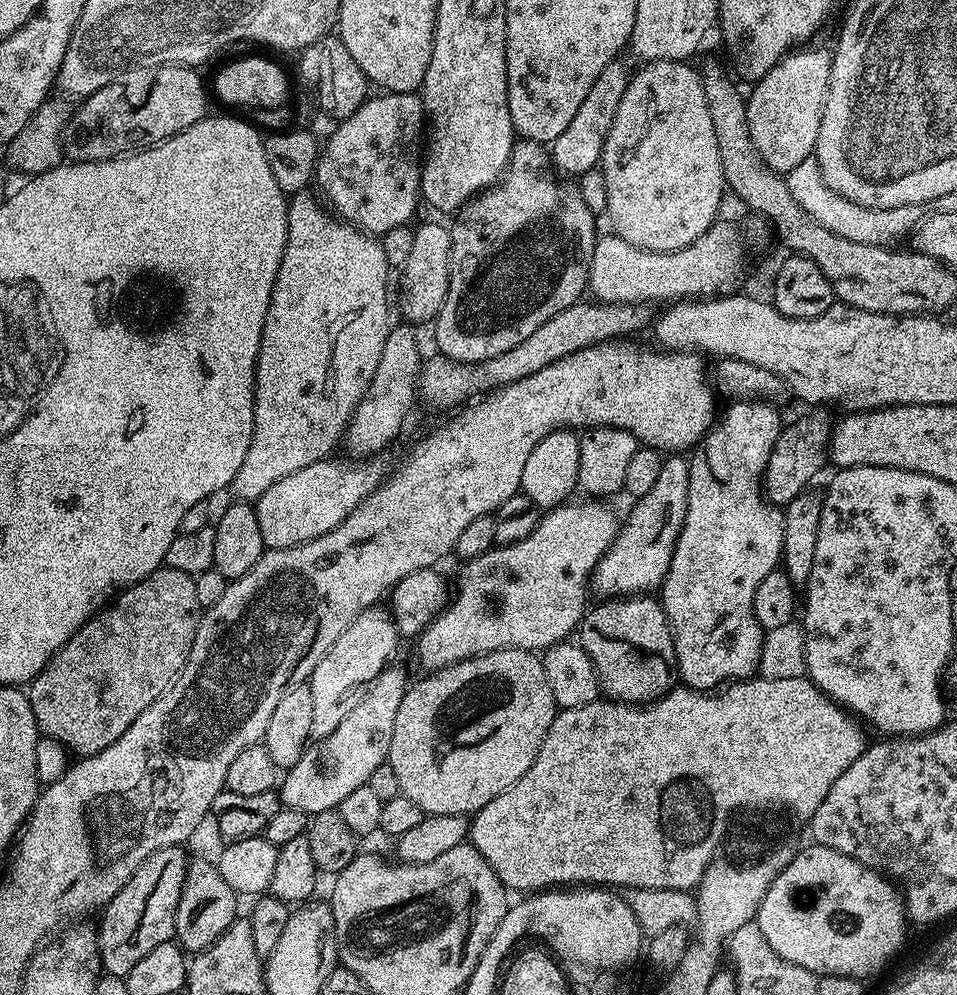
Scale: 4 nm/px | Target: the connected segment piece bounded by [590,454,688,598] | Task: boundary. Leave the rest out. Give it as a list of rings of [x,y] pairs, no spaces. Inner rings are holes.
[[[672,454],[662,462],[662,470],[658,473],[658,482],[646,490],[644,496],[635,501],[628,521],[619,525],[614,542],[602,554],[592,572],[590,588],[593,593],[601,592],[601,597],[616,598],[633,594],[648,594],[659,589],[670,570],[670,558],[674,554],[674,546],[678,542],[678,534],[682,530],[682,522],[686,518],[688,505],[688,460],[683,455]]]

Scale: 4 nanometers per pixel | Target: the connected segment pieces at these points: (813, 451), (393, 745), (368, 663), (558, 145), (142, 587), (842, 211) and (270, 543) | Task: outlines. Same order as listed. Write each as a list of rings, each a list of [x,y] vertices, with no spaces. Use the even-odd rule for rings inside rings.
[[[812,410],[809,416],[796,420],[793,424],[785,423],[780,430],[780,436],[774,442],[774,450],[770,450],[770,458],[764,467],[762,487],[769,504],[783,506],[789,503],[805,489],[806,484],[820,472],[824,460],[829,459],[828,441],[833,425],[828,424],[827,411]]]
[[[503,648],[487,652],[481,656],[471,656],[457,664],[451,664],[445,668],[438,668],[424,674],[420,681],[409,687],[408,693],[402,698],[402,704],[398,706],[398,718],[394,718],[394,730],[390,738],[390,750],[386,763],[394,766],[394,774],[398,774],[398,782],[403,796],[418,802],[420,809],[425,814],[437,816],[438,814],[458,814],[468,816],[475,814],[486,802],[490,802],[502,790],[509,788],[534,762],[538,750],[544,741],[544,735],[548,727],[554,722],[558,709],[554,694],[550,692],[550,682],[546,682],[546,670],[543,659],[537,653],[527,652],[521,648]]]
[[[373,606],[362,610],[346,630],[330,646],[330,650],[314,666],[312,675],[308,677],[306,686],[310,690],[310,699],[314,702],[314,718],[312,719],[312,735],[319,738],[329,736],[344,717],[345,709],[340,703],[357,690],[363,689],[376,675],[387,668],[396,652],[396,643],[402,640],[392,621],[391,611],[384,606]],[[356,688],[356,689],[355,689]]]
[[[620,62],[607,64],[602,74],[598,74],[594,86],[590,86],[590,92],[586,94],[586,98],[582,98],[582,104],[578,106],[578,112],[574,114],[574,118],[570,118],[562,134],[558,134],[558,138],[550,142],[550,159],[557,173],[565,177],[579,178],[599,165],[604,139],[610,130],[616,107],[626,90],[629,79],[629,69],[624,69]]]
[[[161,566],[154,569],[144,580],[138,581],[138,583],[132,585],[130,588],[123,589],[111,603],[101,607],[99,611],[89,616],[88,621],[52,655],[52,659],[49,660],[48,665],[27,685],[26,695],[30,706],[34,710],[34,718],[36,719],[36,724],[40,727],[41,733],[45,737],[60,741],[68,749],[69,753],[75,754],[80,758],[94,756],[97,752],[103,750],[107,744],[112,744],[118,738],[122,738],[122,734],[131,726],[134,718],[138,718],[138,714],[142,714],[142,710],[146,710],[146,706],[154,703],[168,689],[169,684],[173,683],[176,677],[180,675],[180,671],[184,668],[184,663],[187,662],[188,655],[192,649],[194,634],[196,633],[196,627],[200,624],[201,615],[202,607],[198,602],[195,579],[182,570],[174,570],[167,566]]]
[[[801,166],[787,177],[790,190],[796,193],[796,201],[800,209],[807,216],[813,216],[818,223],[826,226],[834,234],[842,238],[850,238],[850,242],[862,242],[863,244],[891,245],[892,240],[904,236],[913,231],[918,224],[917,205],[903,204],[893,208],[867,208],[858,202],[852,202],[842,194],[831,188],[820,171],[811,167]]]
[[[325,458],[310,466],[302,466],[302,470],[294,470],[294,474],[286,474],[286,478],[274,482],[274,486],[270,486],[264,494],[254,501],[258,526],[262,526],[265,549],[293,548],[334,530],[385,479],[386,471],[384,472],[383,466],[379,464],[379,459],[336,459]]]

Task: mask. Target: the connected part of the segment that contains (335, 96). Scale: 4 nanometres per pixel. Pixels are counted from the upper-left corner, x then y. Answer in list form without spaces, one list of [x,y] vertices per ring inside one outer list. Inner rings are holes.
[[[329,34],[316,40],[299,53],[300,84],[308,91],[308,96],[328,116],[336,116],[337,121],[346,119],[358,106],[369,99],[370,81],[362,74],[362,66],[354,62],[350,50],[335,35]]]

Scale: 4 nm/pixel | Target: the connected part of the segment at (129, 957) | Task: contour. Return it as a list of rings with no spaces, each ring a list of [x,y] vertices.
[[[178,844],[166,846],[150,854],[144,859],[142,866],[138,866],[138,870],[128,879],[126,886],[122,886],[122,890],[114,894],[111,902],[104,905],[102,909],[104,917],[101,918],[100,924],[98,923],[96,941],[100,947],[100,963],[107,975],[121,978],[127,976],[130,970],[134,970],[138,958],[146,958],[146,954],[150,954],[154,946],[162,946],[173,939],[176,930],[176,907],[178,898],[182,894],[189,859],[189,853]]]

